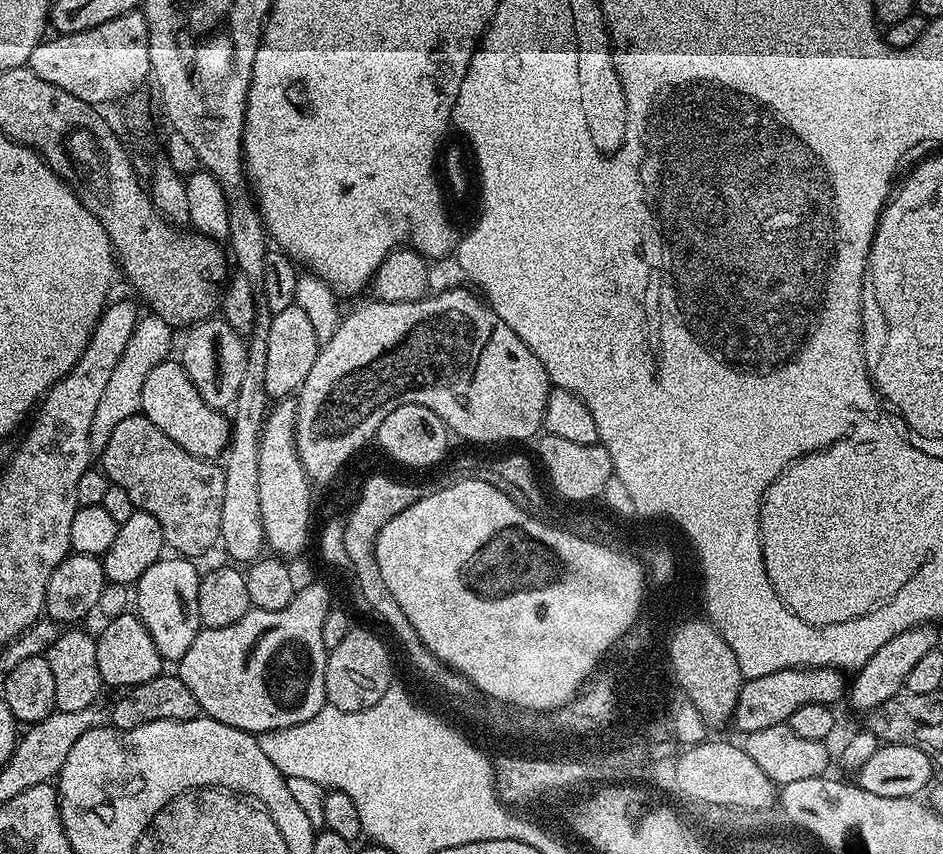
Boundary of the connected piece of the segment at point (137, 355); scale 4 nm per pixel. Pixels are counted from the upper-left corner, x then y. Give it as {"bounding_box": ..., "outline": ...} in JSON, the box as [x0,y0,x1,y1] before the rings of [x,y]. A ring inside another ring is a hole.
{"bounding_box":[92,314,174,450],"outline":[[[155,314],[141,315],[136,321],[136,329],[131,338],[126,342],[126,350],[122,358],[118,358],[118,366],[110,378],[110,386],[98,398],[98,410],[92,423],[92,447],[103,450],[106,442],[110,442],[110,434],[114,434],[114,426],[126,418],[137,415],[140,412],[142,402],[142,382],[146,382],[146,374],[154,370],[163,360],[169,359],[172,348],[172,336],[174,329],[168,325],[162,317]]]}

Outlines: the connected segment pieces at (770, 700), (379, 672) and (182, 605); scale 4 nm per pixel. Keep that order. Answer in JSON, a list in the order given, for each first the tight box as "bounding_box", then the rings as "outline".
[{"bounding_box":[734,668,846,734],"outline":[[[787,668],[762,678],[745,680],[736,703],[734,725],[740,734],[754,730],[767,730],[770,726],[788,723],[790,714],[798,706],[826,704],[836,706],[846,696],[846,676],[838,668]]]},{"bounding_box":[326,626,393,710],"outline":[[[353,626],[346,638],[342,638],[338,646],[330,649],[326,662],[326,700],[338,710],[366,710],[374,706],[374,702],[379,702],[382,694],[386,694],[386,690],[393,687],[393,684],[392,656],[374,633]]]},{"bounding_box":[134,558,202,662],"outline":[[[161,558],[142,574],[142,578],[134,585],[136,591],[135,615],[146,626],[150,638],[154,638],[154,646],[158,646],[161,656],[168,662],[179,662],[190,650],[190,642],[200,631],[202,625],[198,614],[198,586],[201,569],[196,569],[191,559]]]}]

